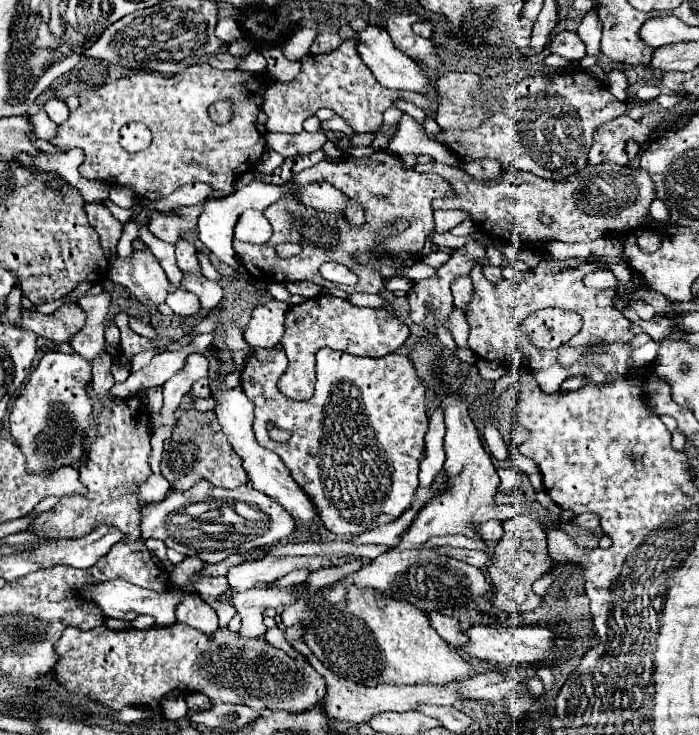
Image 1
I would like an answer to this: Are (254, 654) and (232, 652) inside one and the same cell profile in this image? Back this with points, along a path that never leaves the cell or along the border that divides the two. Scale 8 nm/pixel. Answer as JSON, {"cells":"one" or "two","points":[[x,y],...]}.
{"cells":"one","points":[[243,653]]}

